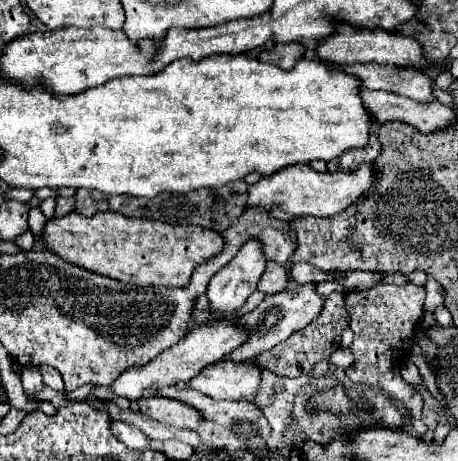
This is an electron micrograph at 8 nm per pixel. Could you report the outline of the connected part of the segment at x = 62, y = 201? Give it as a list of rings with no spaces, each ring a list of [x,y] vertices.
[[[59,197],[57,207],[55,207],[55,217],[65,217],[75,209],[75,199],[73,197]]]

